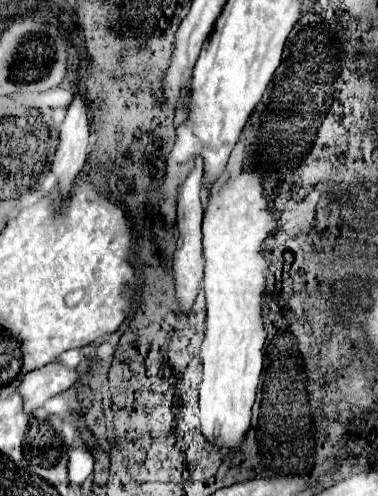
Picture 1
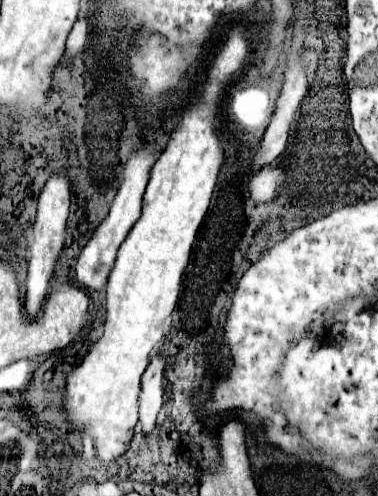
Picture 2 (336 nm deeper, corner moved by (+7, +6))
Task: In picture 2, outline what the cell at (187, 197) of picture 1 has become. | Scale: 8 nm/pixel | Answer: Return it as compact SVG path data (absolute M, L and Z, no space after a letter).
M156 352L150 366L146 368L142 376L142 390L140 390L140 430L144 436L150 436L156 426L156 416L162 408L162 396L164 396L164 356L162 352Z

